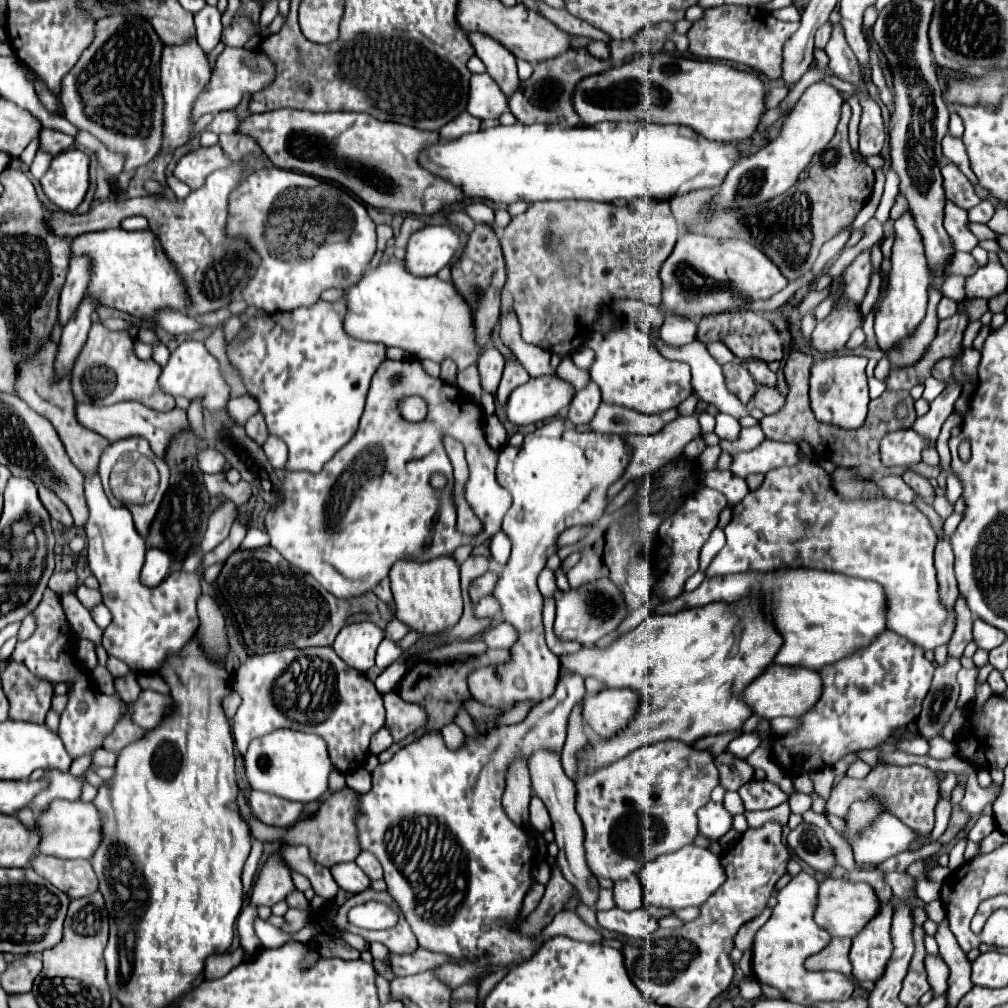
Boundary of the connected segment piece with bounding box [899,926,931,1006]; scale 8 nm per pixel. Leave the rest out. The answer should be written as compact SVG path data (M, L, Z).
M915 926L913 930L913 938L915 938L915 956L909 964L909 972L903 980L903 988L899 992L899 1000L907 1006L913 1006L919 1002L919 998L931 988L929 982L927 982L927 972L925 972L925 944L923 944L923 938L925 938L925 930L923 926Z

